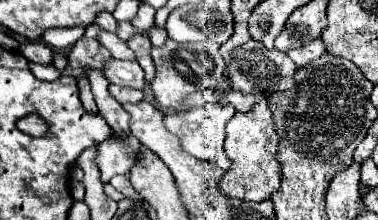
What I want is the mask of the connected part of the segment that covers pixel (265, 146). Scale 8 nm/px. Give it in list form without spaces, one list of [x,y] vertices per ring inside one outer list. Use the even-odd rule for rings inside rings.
[[[260,99],[250,111],[236,113],[226,125],[226,155],[232,159],[232,169],[224,173],[220,181],[222,193],[238,197],[242,201],[266,201],[278,189],[282,181],[282,165],[278,161],[278,135],[274,119],[266,99]]]

